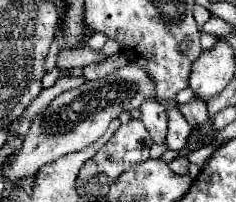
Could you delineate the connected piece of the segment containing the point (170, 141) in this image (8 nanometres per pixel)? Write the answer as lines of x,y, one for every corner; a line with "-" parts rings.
167,104
165,106
167,118
169,118
169,130
167,130
167,138
165,138
165,146
169,150
181,150
187,142
187,136
191,132
189,122
181,116
177,104

